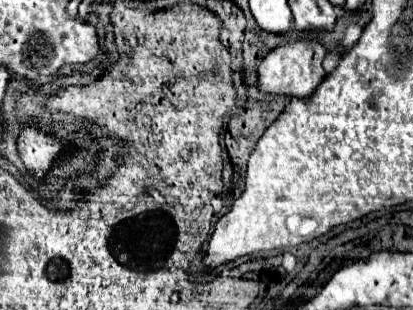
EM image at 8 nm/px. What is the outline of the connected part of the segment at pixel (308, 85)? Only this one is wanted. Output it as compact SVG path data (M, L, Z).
M291 40L281 48L271 50L263 62L257 68L257 90L271 96L289 96L289 98L301 98L307 100L313 90L321 84L321 80L327 76L321 68L325 56L325 48L317 40Z

